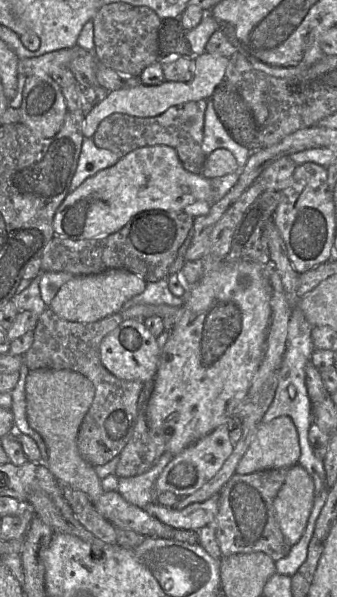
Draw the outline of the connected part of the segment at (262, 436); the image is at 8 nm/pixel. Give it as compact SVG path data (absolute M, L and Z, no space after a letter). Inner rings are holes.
M289 417L260 423L256 437L236 468L237 475L288 469L298 464L300 447L296 427Z

